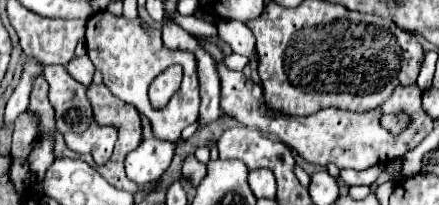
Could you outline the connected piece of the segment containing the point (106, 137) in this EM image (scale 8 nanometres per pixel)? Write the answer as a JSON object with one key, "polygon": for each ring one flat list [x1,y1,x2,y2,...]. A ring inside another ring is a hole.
{"polygon":[[62,65,46,67,44,77,46,77,48,85,50,85,50,93,48,93,50,105,56,111,56,131,64,135,66,145,76,153,90,153,92,159,96,163,100,163,100,165,106,163,110,159,114,143,116,143,116,129,102,127,102,125,98,125,94,121,92,105,90,105,90,101,86,97,86,87,80,85,78,81,74,81]]}

